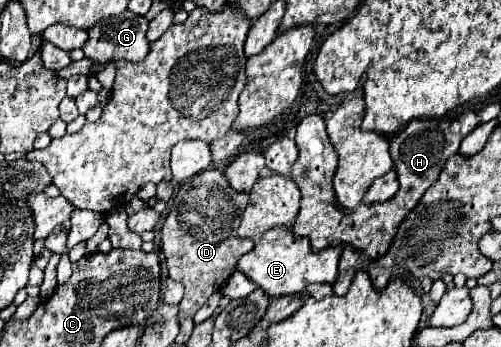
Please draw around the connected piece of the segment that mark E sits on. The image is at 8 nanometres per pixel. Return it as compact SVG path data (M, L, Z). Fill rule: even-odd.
M275 227L267 231L253 247L253 251L245 253L237 267L253 281L257 283L267 297L283 297L301 293L309 283L335 283L337 279L337 263L339 255L343 251L343 245L331 245L319 253L313 253L309 247L309 239L295 239L293 231L289 227Z

